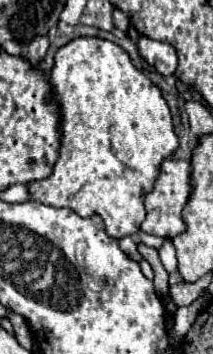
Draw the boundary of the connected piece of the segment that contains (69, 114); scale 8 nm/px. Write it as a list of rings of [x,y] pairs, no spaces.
[[[75,38],[71,40],[69,44],[61,46],[55,54],[55,66],[51,70],[51,84],[55,88],[55,102],[61,104],[61,148],[59,148],[59,160],[53,168],[53,174],[43,180],[43,182],[33,182],[29,184],[29,192],[33,196],[33,200],[37,202],[43,202],[43,204],[49,204],[49,206],[65,206],[65,208],[71,208],[75,210],[79,216],[91,216],[91,214],[99,214],[105,222],[105,228],[107,228],[107,234],[111,238],[125,238],[125,236],[135,236],[141,228],[141,222],[145,220],[145,208],[143,208],[143,200],[145,200],[145,194],[152,191],[159,176],[159,168],[163,164],[163,160],[168,158],[177,150],[179,146],[179,139],[174,132],[173,120],[171,120],[171,112],[169,112],[169,106],[165,102],[165,98],[161,96],[159,88],[141,72],[133,66],[129,54],[117,46],[115,42],[109,42],[105,38]]]

